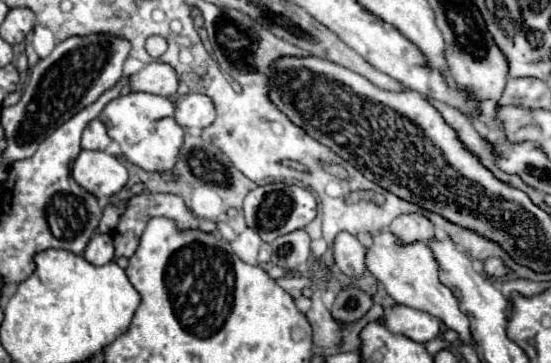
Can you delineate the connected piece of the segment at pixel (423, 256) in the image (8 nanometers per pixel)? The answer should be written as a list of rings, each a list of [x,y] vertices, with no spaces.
[[[378,231],[372,235],[372,245],[366,247],[366,269],[384,285],[388,295],[398,305],[406,305],[438,317],[448,329],[460,333],[462,343],[472,343],[470,323],[466,315],[462,315],[462,311],[458,309],[458,301],[452,295],[452,291],[440,283],[438,263],[424,241],[400,243],[400,239],[394,233]]]

